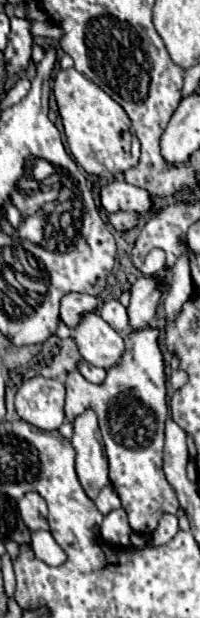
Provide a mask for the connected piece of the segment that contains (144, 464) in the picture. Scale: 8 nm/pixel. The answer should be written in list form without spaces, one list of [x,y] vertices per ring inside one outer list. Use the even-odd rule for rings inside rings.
[[[156,327],[132,329],[124,335],[126,351],[120,363],[108,369],[104,383],[88,383],[78,371],[66,377],[66,419],[76,419],[86,409],[98,415],[104,439],[104,451],[110,463],[110,483],[130,517],[130,527],[136,533],[152,533],[164,513],[178,511],[174,489],[162,471],[164,423],[169,418],[166,401],[164,359],[158,347],[160,331]]]

